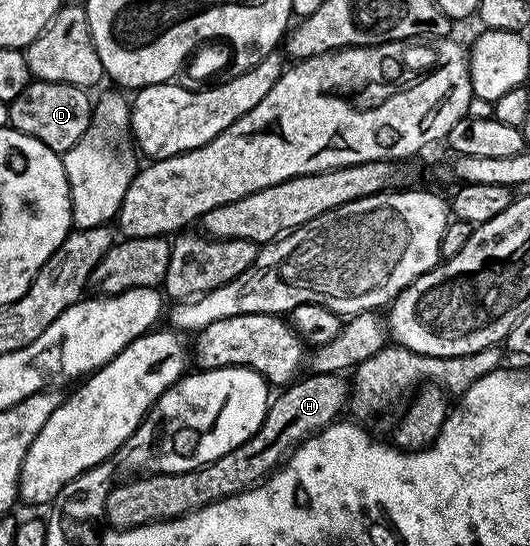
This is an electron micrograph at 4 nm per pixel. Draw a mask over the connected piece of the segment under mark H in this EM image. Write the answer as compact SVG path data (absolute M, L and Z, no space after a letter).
M311 373L308 376L308 379L300 377L294 383L284 386L280 390L283 392L279 396L276 394L270 400L267 416L264 417L264 421L255 435L212 463L195 468L191 472L177 473L176 475L144 474L142 477L135 477L139 479L133 480L132 483L123 483L120 487L113 488L111 492L108 490L105 495L106 522L116 529L122 529L124 527L139 527L142 523L153 523L160 519L176 519L191 511L201 509L205 505L216 503L218 499L224 499L230 495L240 495L248 487L262 483L300 443L304 443L310 435L324 431L330 423L336 422L342 416L339 414L345 411L348 406L349 390L347 391L348 376L346 374L317 375Z

